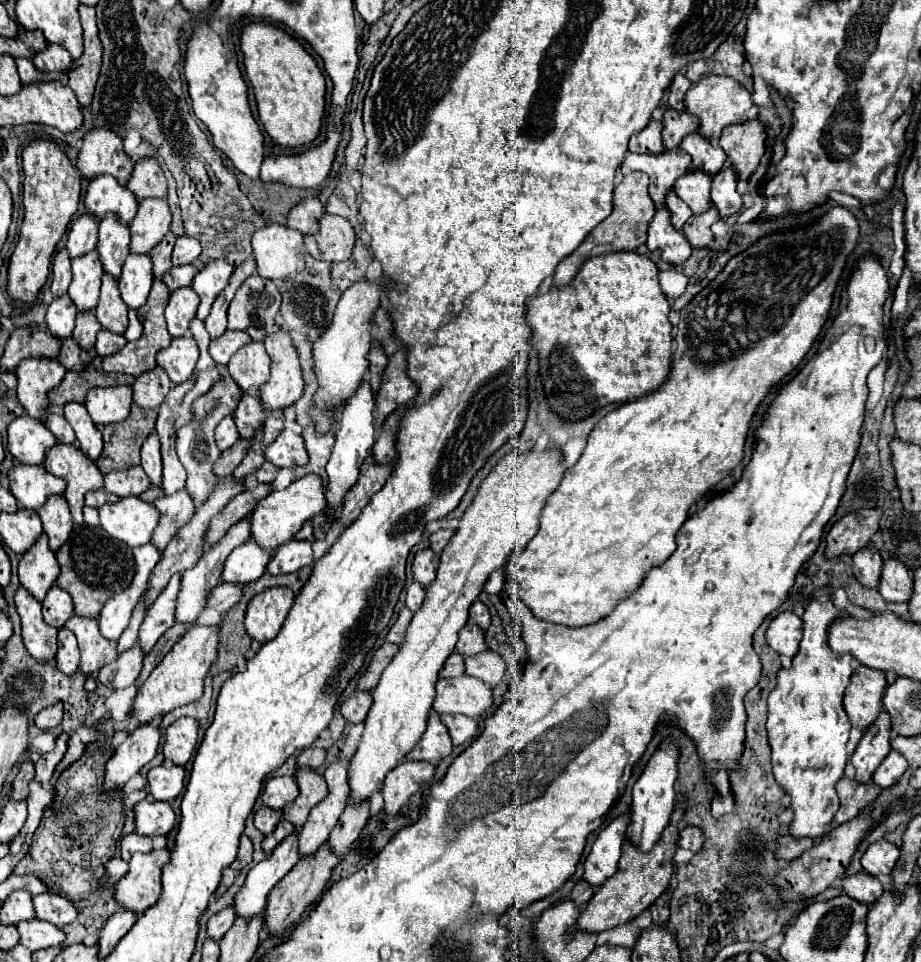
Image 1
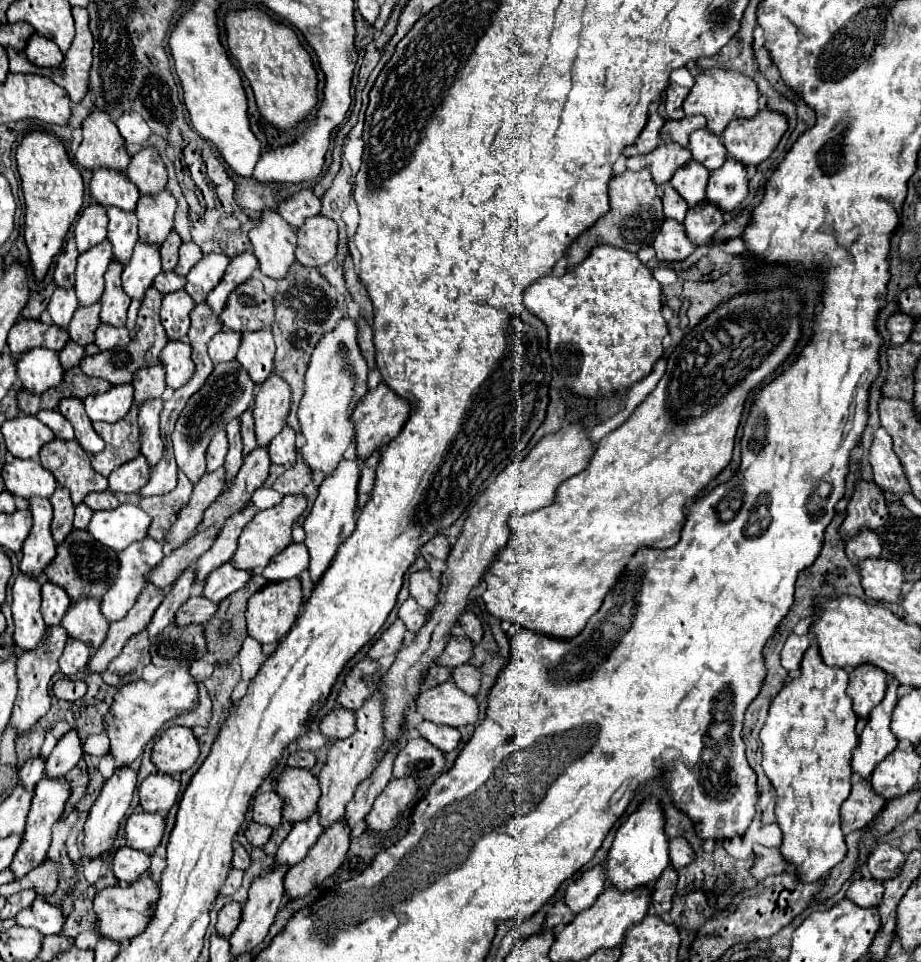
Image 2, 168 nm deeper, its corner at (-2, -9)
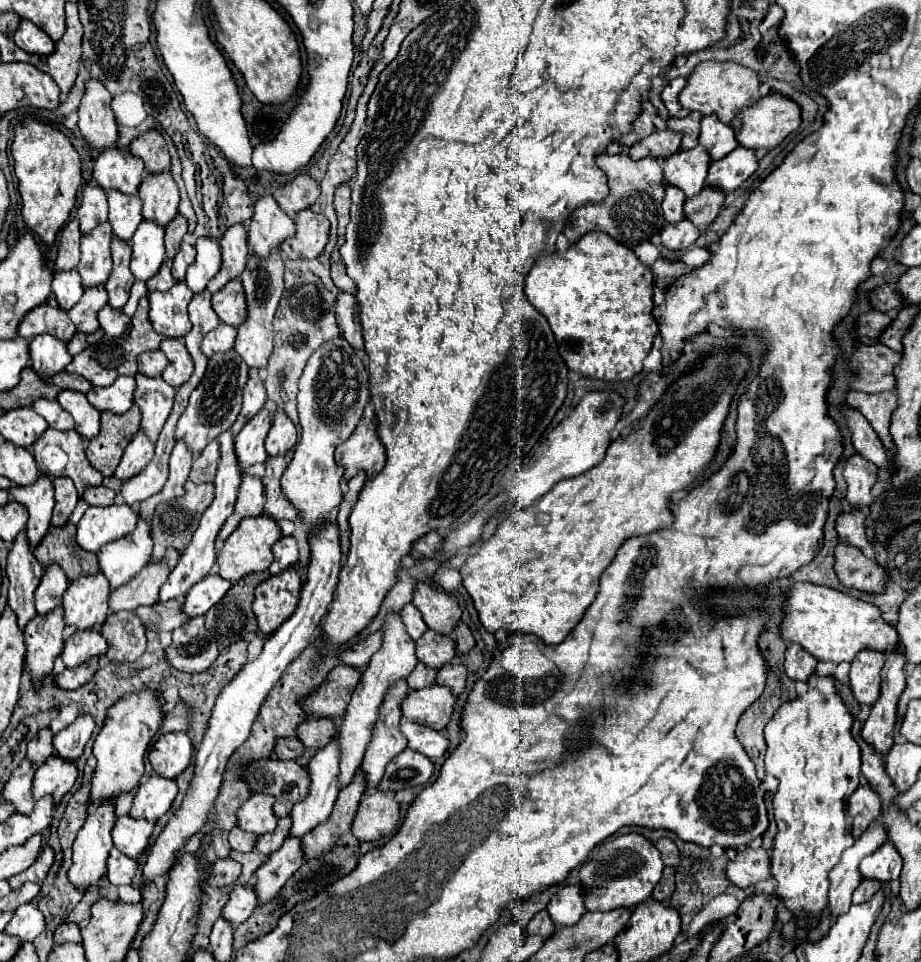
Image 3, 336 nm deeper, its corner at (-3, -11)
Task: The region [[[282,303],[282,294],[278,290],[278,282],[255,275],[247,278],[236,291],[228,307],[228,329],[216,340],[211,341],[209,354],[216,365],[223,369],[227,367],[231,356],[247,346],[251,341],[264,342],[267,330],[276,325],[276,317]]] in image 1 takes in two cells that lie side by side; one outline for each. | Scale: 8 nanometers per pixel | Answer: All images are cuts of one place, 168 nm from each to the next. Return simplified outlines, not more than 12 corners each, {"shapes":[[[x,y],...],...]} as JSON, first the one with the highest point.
{"shapes":[[[255,275],[228,307],[228,330],[264,342],[282,303],[278,282]],[[227,329],[211,341],[209,354],[225,369],[231,356],[252,338]]]}

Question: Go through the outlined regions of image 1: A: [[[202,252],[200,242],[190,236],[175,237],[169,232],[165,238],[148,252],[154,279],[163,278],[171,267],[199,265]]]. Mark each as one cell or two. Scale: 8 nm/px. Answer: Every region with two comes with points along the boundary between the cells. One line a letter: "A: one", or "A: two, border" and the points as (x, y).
A: two, border (176, 237), (171, 253), (172, 266)

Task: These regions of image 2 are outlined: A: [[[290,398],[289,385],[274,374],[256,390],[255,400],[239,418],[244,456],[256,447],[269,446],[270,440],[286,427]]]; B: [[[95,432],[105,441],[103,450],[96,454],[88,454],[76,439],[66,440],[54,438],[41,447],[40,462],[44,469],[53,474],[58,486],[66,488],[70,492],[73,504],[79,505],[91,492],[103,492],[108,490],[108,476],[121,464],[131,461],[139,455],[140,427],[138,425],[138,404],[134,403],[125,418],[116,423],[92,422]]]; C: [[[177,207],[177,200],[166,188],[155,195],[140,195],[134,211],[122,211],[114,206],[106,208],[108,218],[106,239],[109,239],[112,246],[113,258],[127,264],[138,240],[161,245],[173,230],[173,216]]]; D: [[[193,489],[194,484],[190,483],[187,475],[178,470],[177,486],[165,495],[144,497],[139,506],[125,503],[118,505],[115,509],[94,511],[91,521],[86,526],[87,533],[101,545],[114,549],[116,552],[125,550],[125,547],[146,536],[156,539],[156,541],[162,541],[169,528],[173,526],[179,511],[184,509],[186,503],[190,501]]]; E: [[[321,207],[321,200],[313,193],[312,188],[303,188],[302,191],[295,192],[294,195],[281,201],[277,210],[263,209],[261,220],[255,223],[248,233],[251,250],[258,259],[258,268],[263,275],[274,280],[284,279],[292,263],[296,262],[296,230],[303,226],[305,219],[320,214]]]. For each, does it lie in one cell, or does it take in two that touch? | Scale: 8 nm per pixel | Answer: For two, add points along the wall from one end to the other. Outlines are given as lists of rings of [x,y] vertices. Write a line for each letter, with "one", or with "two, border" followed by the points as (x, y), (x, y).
A: two, border (251, 405), (254, 439), (257, 446)
B: two, border (90, 454), (90, 464), (107, 478)
C: two, border (134, 211), (137, 219), (137, 235), (139, 239)
D: two, border (140, 506), (151, 519), (147, 529), (148, 535)
E: two, border (276, 210), (285, 221), (295, 230)

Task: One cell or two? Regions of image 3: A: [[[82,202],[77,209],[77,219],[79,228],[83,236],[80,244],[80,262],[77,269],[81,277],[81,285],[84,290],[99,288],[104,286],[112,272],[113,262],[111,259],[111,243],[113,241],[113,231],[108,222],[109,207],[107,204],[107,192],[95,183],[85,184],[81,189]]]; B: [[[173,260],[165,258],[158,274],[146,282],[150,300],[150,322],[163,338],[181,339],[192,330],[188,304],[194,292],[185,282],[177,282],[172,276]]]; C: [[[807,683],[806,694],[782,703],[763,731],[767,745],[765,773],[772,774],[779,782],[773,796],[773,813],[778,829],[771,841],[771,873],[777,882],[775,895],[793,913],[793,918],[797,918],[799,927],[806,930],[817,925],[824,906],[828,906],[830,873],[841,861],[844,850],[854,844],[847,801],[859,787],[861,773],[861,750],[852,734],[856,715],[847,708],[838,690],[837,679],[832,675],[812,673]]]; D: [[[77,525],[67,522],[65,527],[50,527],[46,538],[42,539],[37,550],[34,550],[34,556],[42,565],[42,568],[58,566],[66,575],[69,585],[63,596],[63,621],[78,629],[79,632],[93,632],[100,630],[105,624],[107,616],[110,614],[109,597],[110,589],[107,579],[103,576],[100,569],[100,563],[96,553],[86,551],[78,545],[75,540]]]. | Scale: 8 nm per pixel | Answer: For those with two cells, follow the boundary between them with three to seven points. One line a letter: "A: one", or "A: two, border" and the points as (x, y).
A: two, border (107, 220), (95, 228), (83, 234)
B: two, border (176, 281), (167, 290), (152, 290), (148, 292)
C: one
D: two, border (100, 572), (80, 576), (69, 582)

